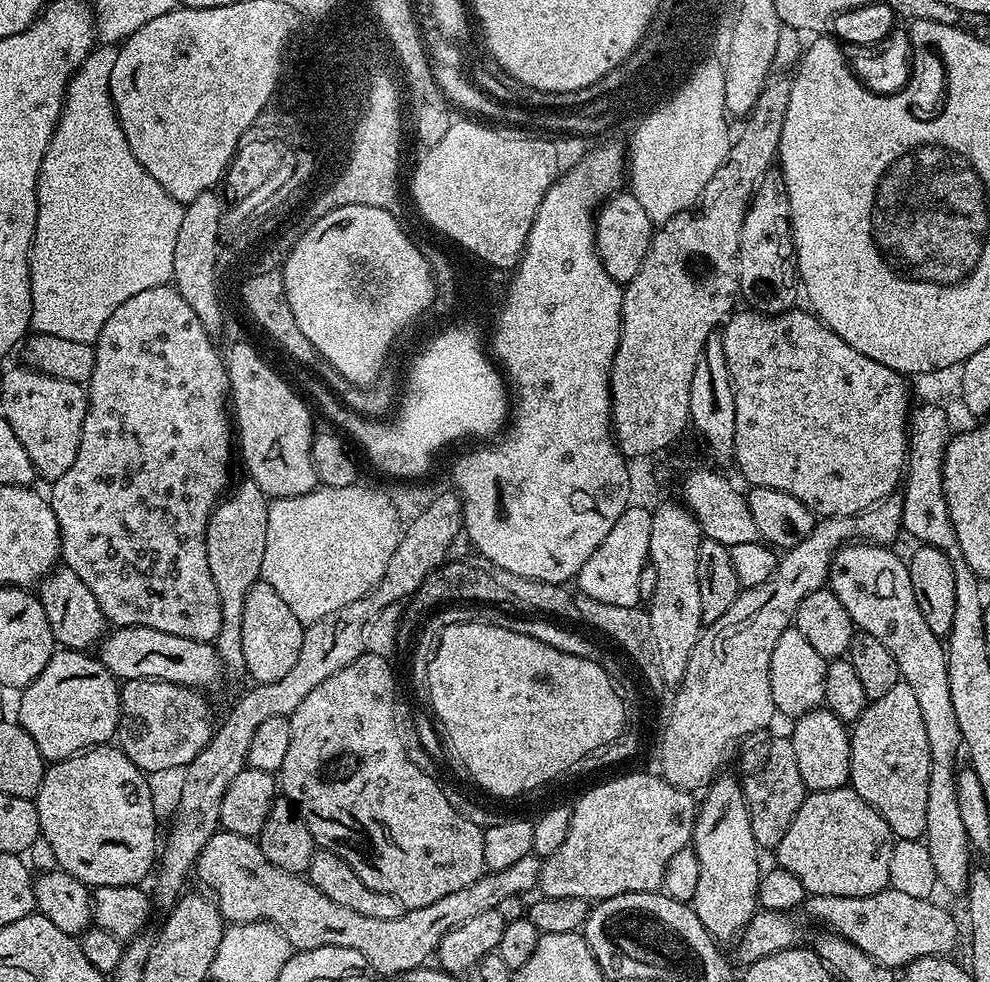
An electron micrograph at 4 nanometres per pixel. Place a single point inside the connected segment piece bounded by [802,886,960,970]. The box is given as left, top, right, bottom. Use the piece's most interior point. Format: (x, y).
(872, 923)

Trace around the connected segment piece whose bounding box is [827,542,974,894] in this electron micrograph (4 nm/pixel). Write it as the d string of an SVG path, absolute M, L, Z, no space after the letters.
M848 542L836 549L832 558L832 566L828 570L827 587L836 595L838 602L846 606L853 625L866 634L874 634L890 654L894 654L894 662L898 662L898 670L903 683L914 690L914 698L918 698L918 707L922 709L922 722L926 722L926 738L930 738L930 782L926 794L926 826L922 840L927 845L930 861L933 863L936 879L940 880L949 893L967 893L968 882L974 867L973 849L968 842L966 826L962 826L962 813L958 810L958 794L956 793L956 751L962 748L958 718L954 718L954 702L950 702L950 682L948 681L948 654L946 644L941 637L926 626L926 618L922 618L922 610L918 610L918 602L914 598L914 590L910 586L910 574L907 563L892 553L893 549L871 542Z

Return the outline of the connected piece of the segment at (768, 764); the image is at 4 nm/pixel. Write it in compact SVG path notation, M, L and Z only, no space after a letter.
M787 735L768 736L757 748L750 749L741 758L740 764L744 767L744 801L748 807L756 847L775 850L782 842L794 814L798 814L806 795L802 774L798 774L798 758L794 758L792 741Z

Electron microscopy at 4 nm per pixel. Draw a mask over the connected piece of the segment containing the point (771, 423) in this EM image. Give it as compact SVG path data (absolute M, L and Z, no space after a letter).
M796 306L779 315L765 315L756 310L747 310L748 312L736 310L727 317L726 323L723 325L725 358L736 397L734 464L740 467L740 472L749 480L749 485L782 490L786 494L798 498L798 502L802 502L817 517L854 516L858 512L865 512L871 504L876 504L893 495L901 483L908 455L908 427L910 424L908 388L910 392L910 384L909 381L908 384L904 381L907 379L901 373L894 371L890 366L886 366L882 362L874 362L874 358L866 358L866 354L854 350L854 346L850 346L850 342L838 338L838 334L834 334L834 330L827 328L819 316L801 308Z

